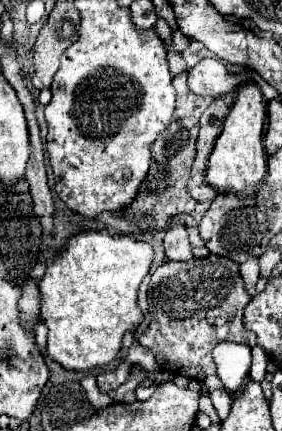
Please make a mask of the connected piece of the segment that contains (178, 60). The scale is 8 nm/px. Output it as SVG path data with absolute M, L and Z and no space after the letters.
M168 52L168 64L170 64L172 76L176 76L178 72L186 70L186 62L184 62L182 54L178 54L178 52Z

